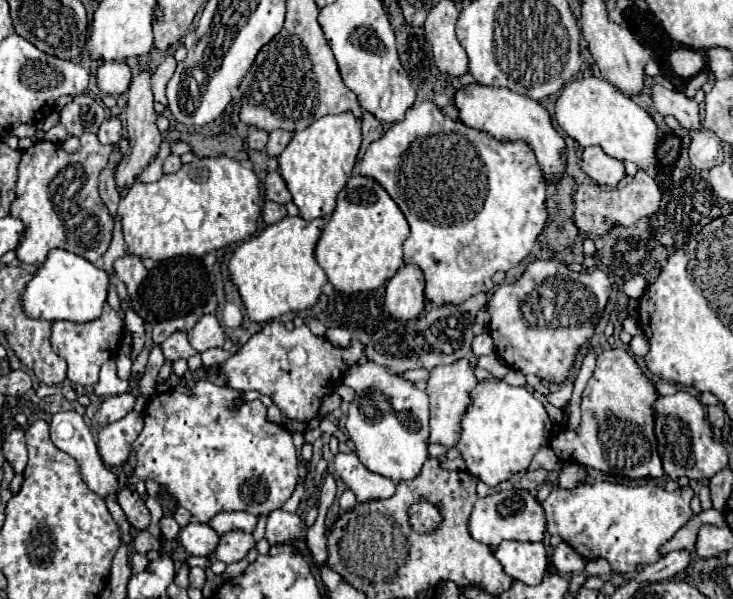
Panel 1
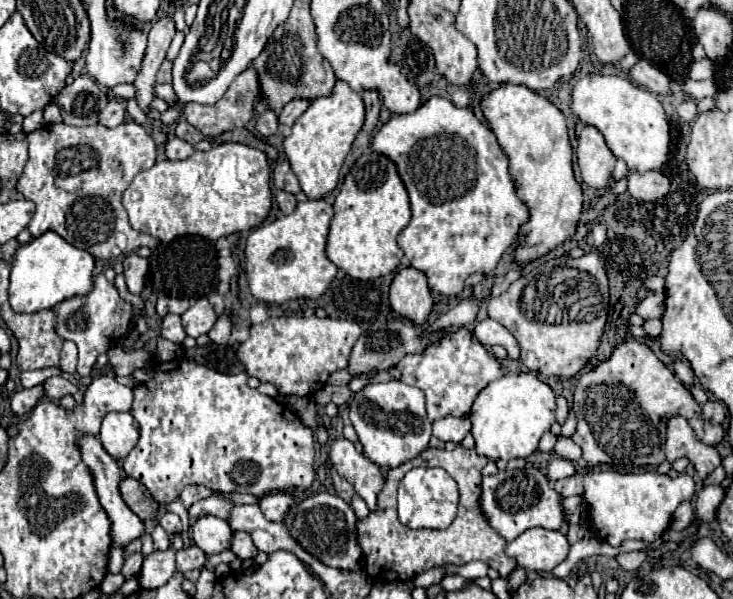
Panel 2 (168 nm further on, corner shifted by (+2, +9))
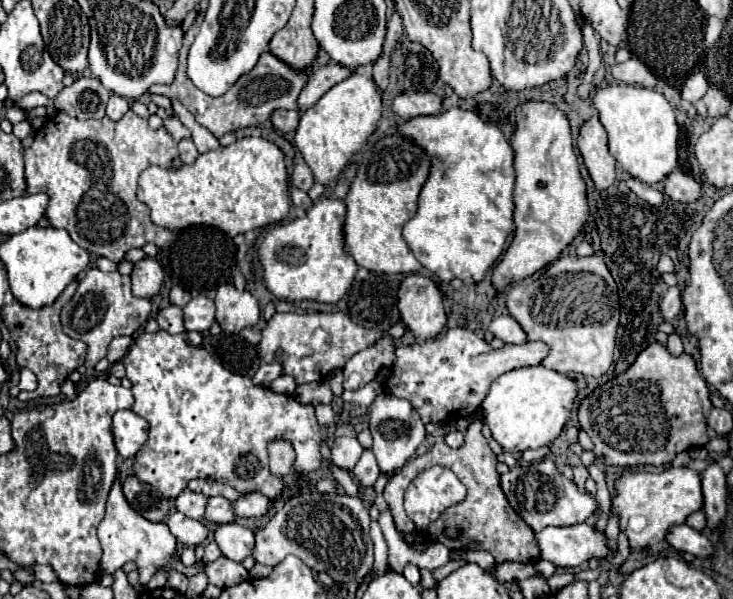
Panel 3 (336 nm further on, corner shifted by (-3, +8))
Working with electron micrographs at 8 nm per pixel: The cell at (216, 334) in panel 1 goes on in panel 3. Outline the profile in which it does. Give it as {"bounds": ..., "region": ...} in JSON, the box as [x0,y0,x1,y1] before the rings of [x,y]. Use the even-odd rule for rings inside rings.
{"bounds":[184,295,216,333],"region":[[[200,295],[194,297],[186,307],[184,307],[184,327],[186,331],[198,331],[204,333],[216,323],[214,319],[214,301]]]}

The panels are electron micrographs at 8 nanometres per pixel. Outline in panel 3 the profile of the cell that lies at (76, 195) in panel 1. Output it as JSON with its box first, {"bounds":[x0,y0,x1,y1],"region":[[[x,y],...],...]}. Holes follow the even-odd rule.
{"bounds":[24,111,178,263],"region":[[[58,111],[48,123],[38,129],[34,135],[34,143],[24,151],[26,161],[26,193],[46,193],[50,197],[46,219],[52,227],[66,229],[74,243],[86,249],[90,255],[106,257],[114,263],[122,263],[124,253],[134,247],[142,247],[144,243],[154,243],[158,247],[170,247],[174,233],[158,227],[148,217],[148,207],[136,199],[136,181],[138,175],[150,167],[172,167],[172,161],[178,157],[176,139],[164,129],[150,129],[148,121],[138,117],[134,111],[128,111],[122,119],[112,121],[108,117],[96,121],[78,121],[64,111]]]}

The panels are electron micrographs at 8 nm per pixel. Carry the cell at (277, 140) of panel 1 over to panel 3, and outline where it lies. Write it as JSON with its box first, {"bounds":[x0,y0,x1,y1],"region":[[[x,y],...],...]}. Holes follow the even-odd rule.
{"bounds":[298,65,352,113],"region":[[[326,65],[326,67],[316,67],[310,73],[308,83],[304,85],[300,97],[298,97],[298,111],[304,113],[306,109],[310,109],[312,105],[316,105],[316,101],[336,83],[344,81],[352,71],[342,67],[342,65]]]}

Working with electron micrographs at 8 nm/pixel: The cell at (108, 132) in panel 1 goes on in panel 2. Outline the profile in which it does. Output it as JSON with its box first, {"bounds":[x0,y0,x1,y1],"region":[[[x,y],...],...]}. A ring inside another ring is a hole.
{"bounds":[99,100,125,128],"region":[[[109,100],[107,106],[103,108],[103,112],[99,114],[99,122],[109,128],[119,126],[123,120],[125,120],[125,108],[119,100]]]}

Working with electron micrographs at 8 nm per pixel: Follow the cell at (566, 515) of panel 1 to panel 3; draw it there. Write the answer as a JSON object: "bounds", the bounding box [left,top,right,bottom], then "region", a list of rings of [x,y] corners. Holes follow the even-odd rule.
{"bounds":[612,467,702,551],"region":[[[672,467],[664,473],[624,473],[616,479],[614,491],[616,491],[616,495],[612,497],[612,511],[618,517],[620,531],[626,533],[632,551],[642,551],[658,541],[664,541],[668,535],[668,529],[672,529],[672,525],[682,525],[690,513],[702,509],[700,475],[694,469],[674,469]]]}

